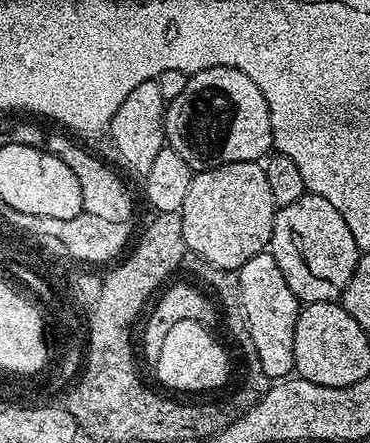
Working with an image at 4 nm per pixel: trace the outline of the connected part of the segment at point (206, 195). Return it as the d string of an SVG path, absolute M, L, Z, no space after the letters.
M248 160L203 168L194 175L187 198L183 198L181 239L194 257L216 268L236 270L243 266L243 262L255 258L255 254L268 249L277 209L260 162Z

